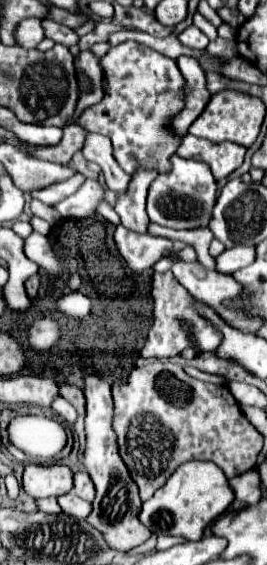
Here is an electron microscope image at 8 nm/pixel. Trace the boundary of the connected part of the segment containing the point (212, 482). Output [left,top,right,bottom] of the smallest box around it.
[141,460,235,540]

